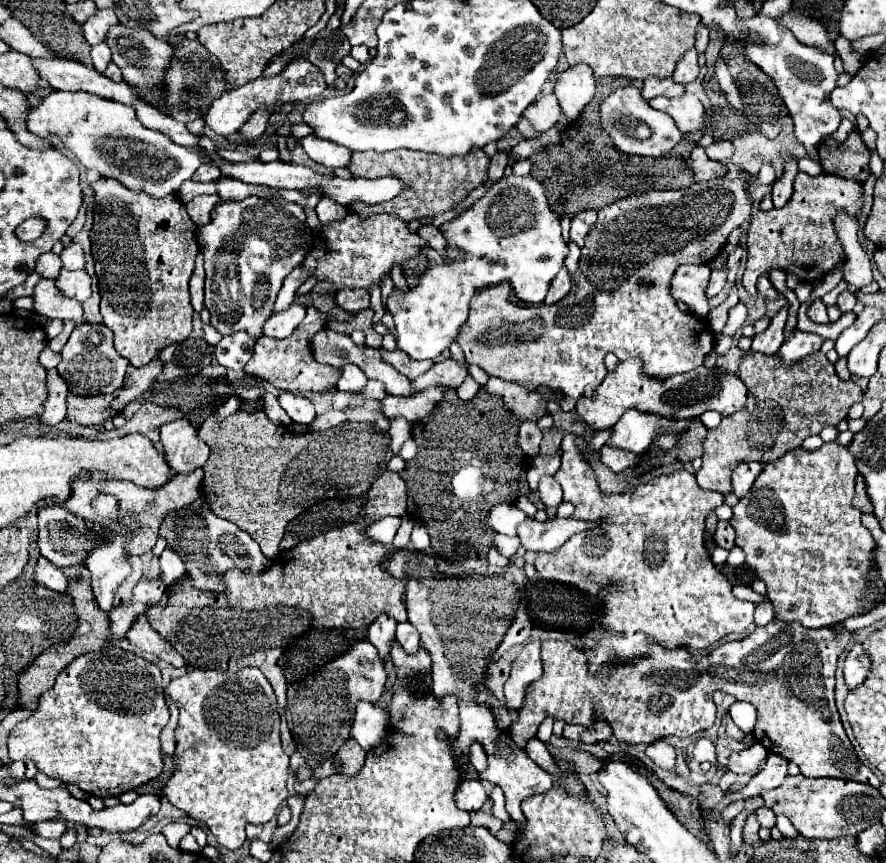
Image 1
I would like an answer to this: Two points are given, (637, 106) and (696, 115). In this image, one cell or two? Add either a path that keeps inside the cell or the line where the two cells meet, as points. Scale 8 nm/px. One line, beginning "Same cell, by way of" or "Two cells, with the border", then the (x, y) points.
Two cells, with the border (649, 101), (649, 103), (656, 110), (669, 114), (674, 119), (674, 122), (676, 123), (678, 130), (680, 130), (680, 132), (683, 135)

